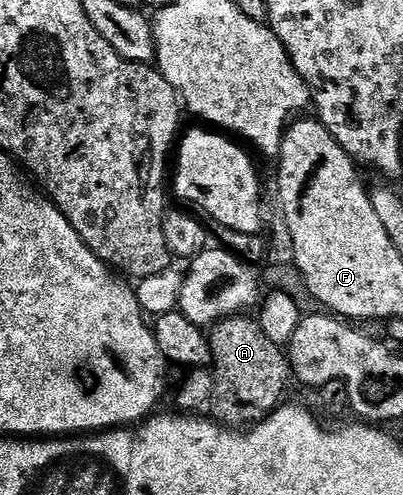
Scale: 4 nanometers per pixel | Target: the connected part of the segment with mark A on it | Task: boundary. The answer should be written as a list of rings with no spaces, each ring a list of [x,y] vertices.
[[[245,314],[228,316],[208,329],[209,349],[213,355],[211,373],[213,392],[207,403],[212,419],[222,426],[252,426],[278,407],[285,392],[285,379],[291,369],[282,345],[263,334],[256,319]]]

